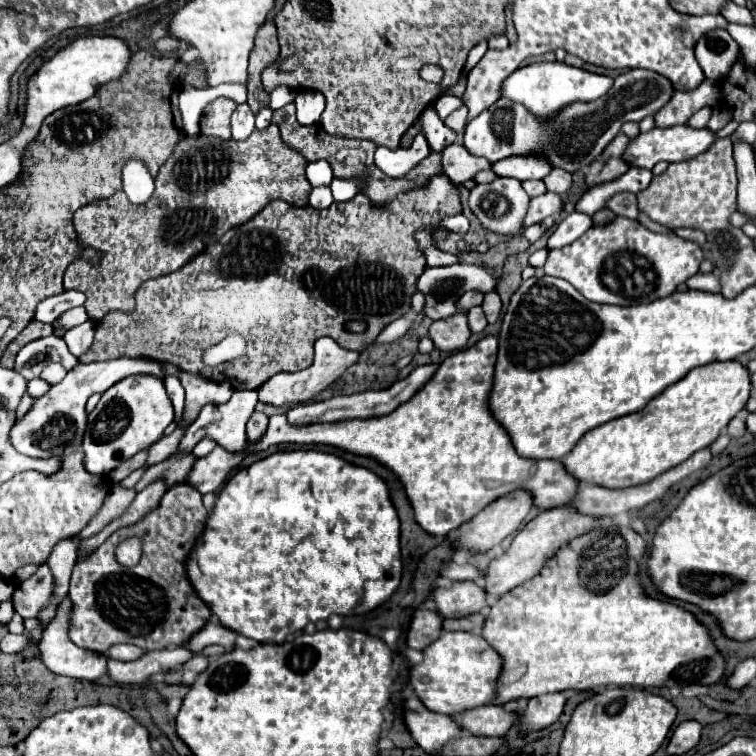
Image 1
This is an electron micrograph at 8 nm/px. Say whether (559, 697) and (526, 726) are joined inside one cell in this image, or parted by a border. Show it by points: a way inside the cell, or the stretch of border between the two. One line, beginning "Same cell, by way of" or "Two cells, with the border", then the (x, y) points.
Same cell, by way of (546, 717)

